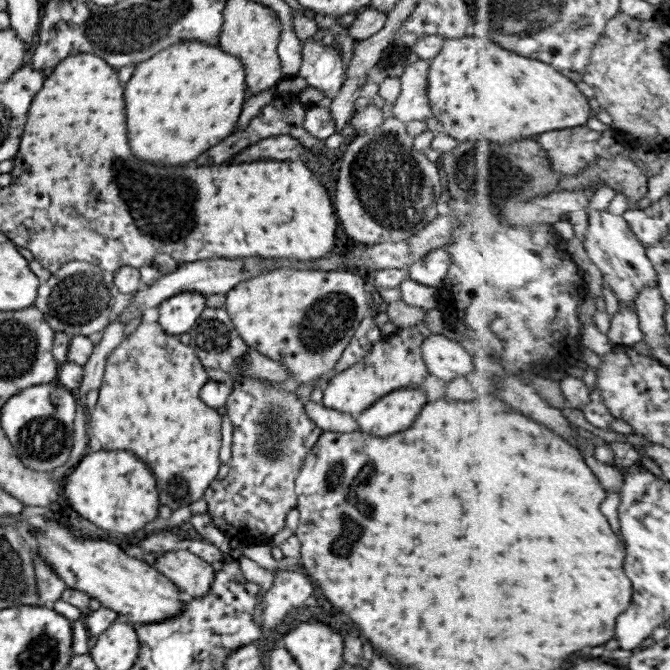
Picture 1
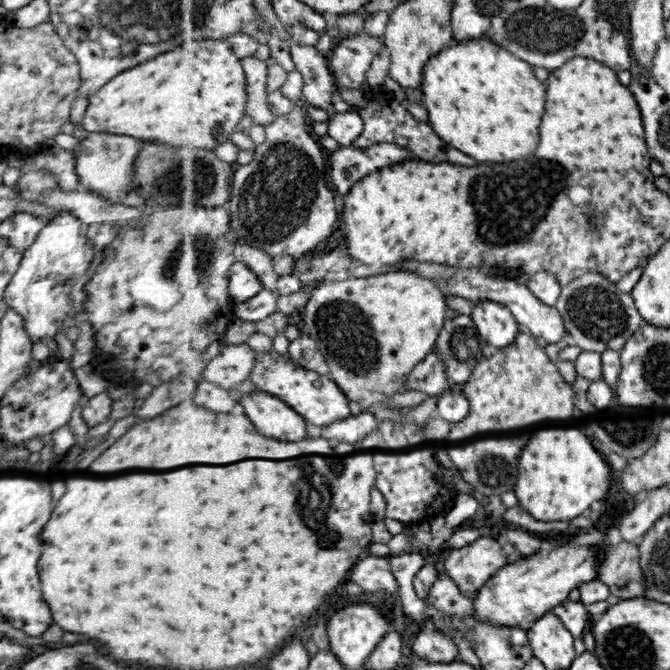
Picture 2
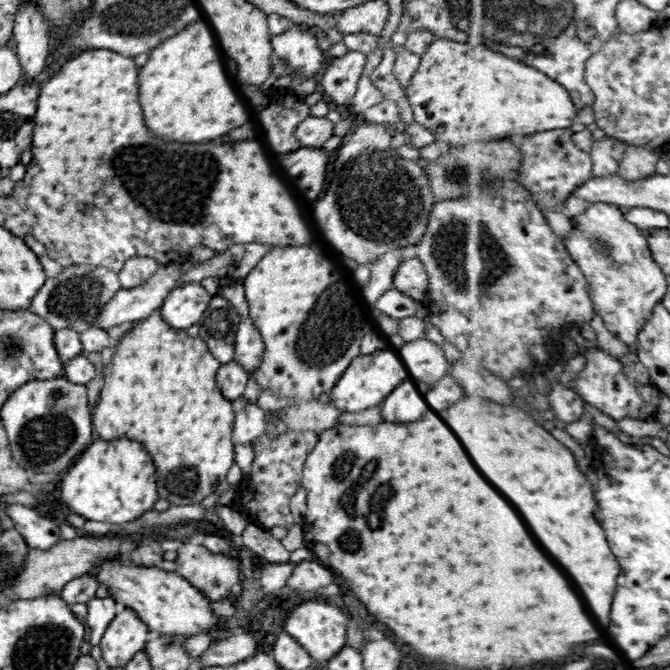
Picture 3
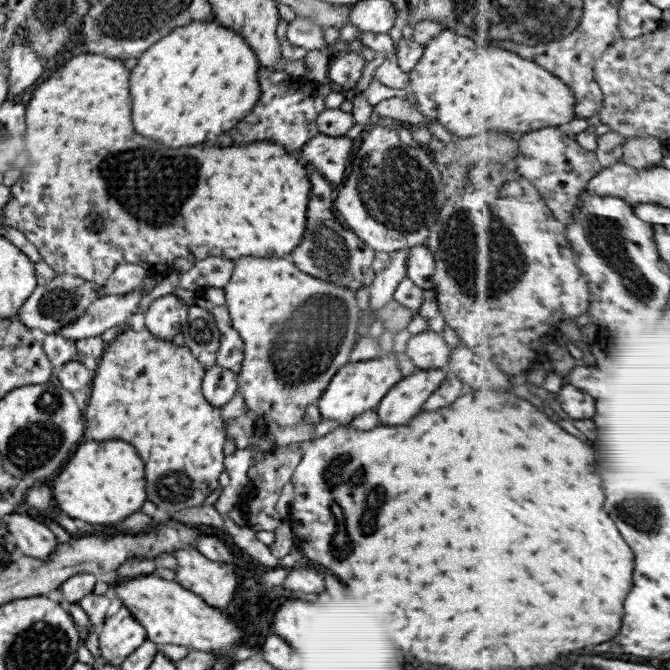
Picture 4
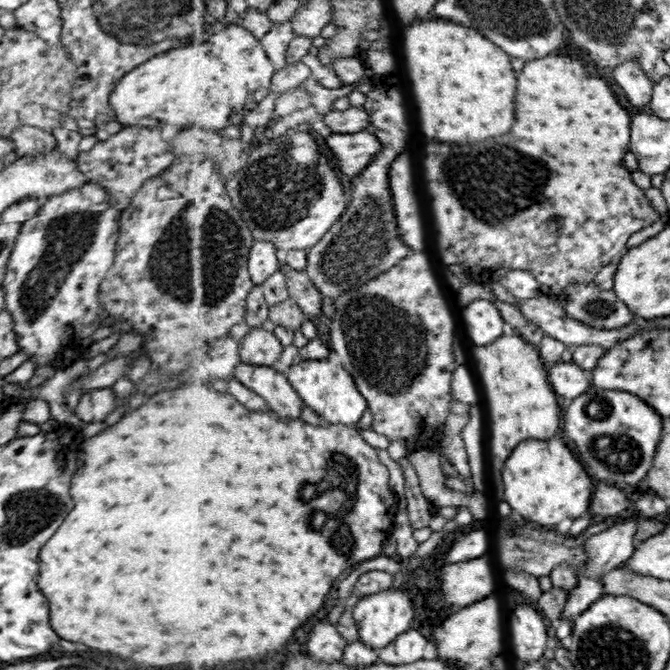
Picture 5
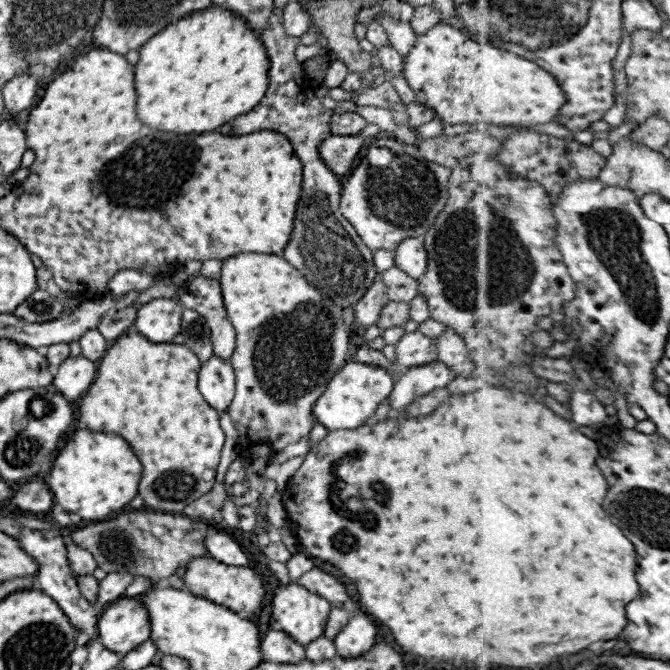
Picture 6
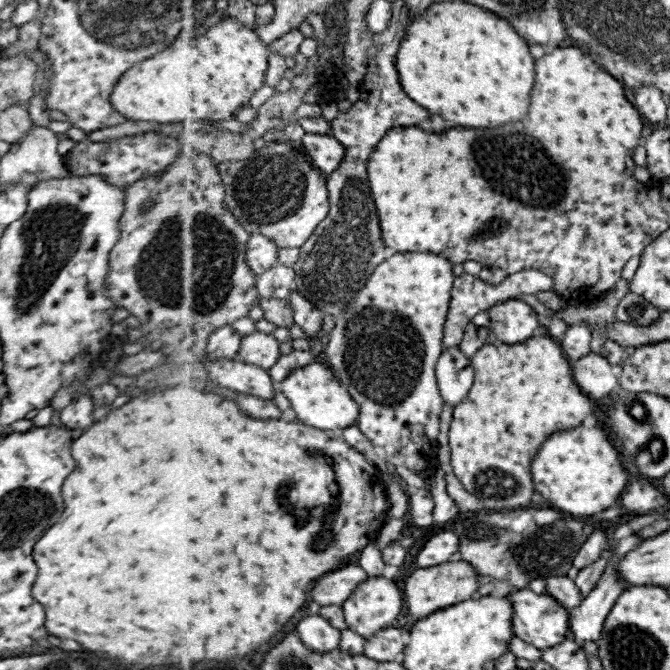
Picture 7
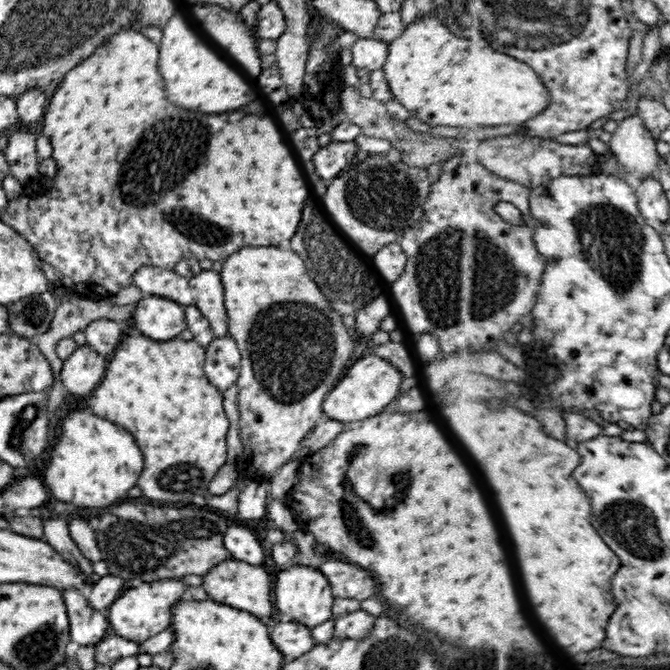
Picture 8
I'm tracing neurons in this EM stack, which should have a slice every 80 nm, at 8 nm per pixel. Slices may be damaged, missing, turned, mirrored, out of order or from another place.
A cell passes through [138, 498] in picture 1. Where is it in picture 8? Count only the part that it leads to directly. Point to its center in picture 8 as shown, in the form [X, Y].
[94, 463]

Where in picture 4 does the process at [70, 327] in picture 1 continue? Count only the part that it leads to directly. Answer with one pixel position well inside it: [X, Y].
[62, 301]

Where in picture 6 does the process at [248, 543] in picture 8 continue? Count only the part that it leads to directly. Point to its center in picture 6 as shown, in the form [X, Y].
[219, 546]

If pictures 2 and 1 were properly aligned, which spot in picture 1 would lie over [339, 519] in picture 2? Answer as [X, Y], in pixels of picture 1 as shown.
[329, 530]

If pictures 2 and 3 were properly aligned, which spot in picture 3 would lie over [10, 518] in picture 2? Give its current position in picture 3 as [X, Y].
[646, 543]

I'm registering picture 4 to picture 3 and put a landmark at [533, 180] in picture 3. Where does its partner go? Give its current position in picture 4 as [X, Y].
[540, 176]

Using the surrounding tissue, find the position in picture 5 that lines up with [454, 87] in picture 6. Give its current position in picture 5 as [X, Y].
[225, 86]

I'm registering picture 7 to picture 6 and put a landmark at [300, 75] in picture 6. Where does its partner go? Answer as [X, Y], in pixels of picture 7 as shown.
[369, 75]

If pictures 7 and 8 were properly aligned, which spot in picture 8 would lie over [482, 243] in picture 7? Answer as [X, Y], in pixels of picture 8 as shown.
[196, 238]

